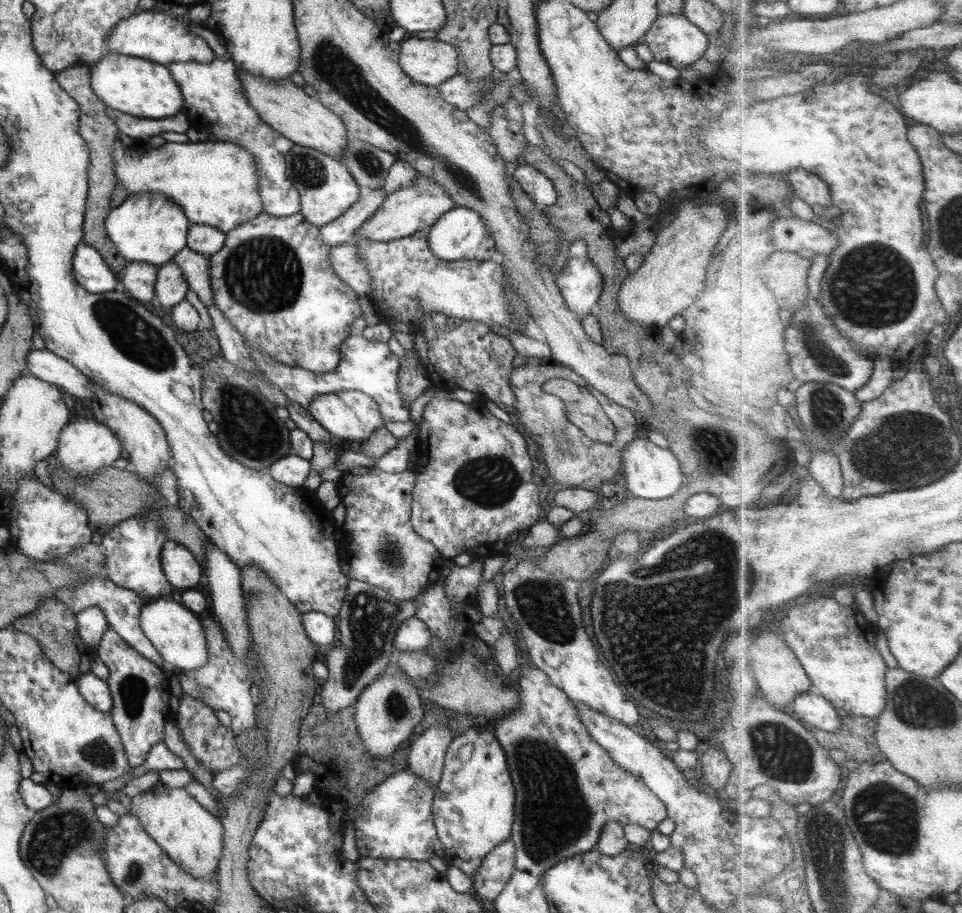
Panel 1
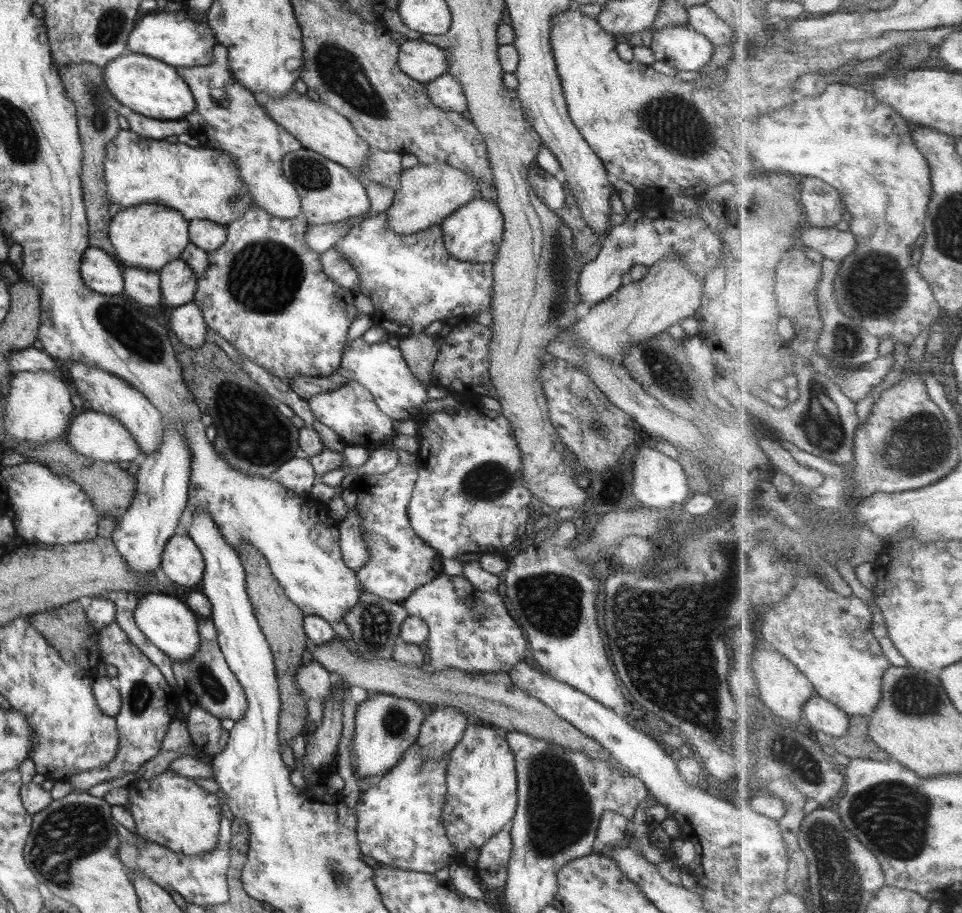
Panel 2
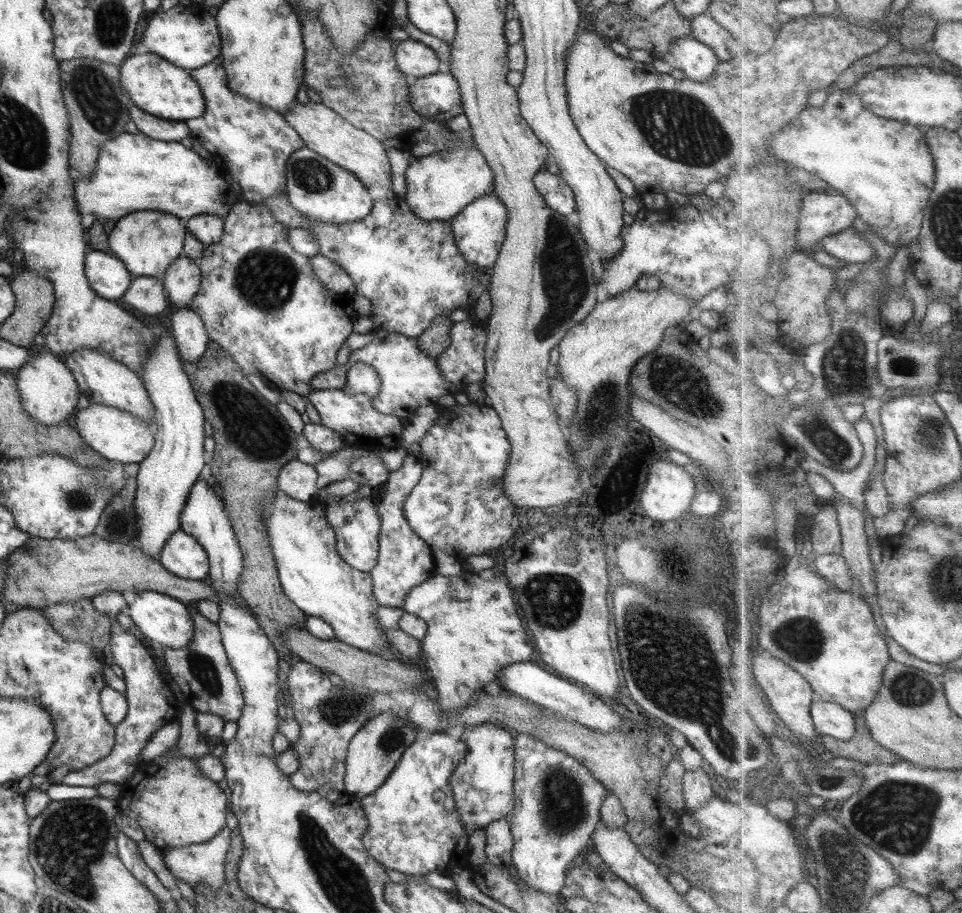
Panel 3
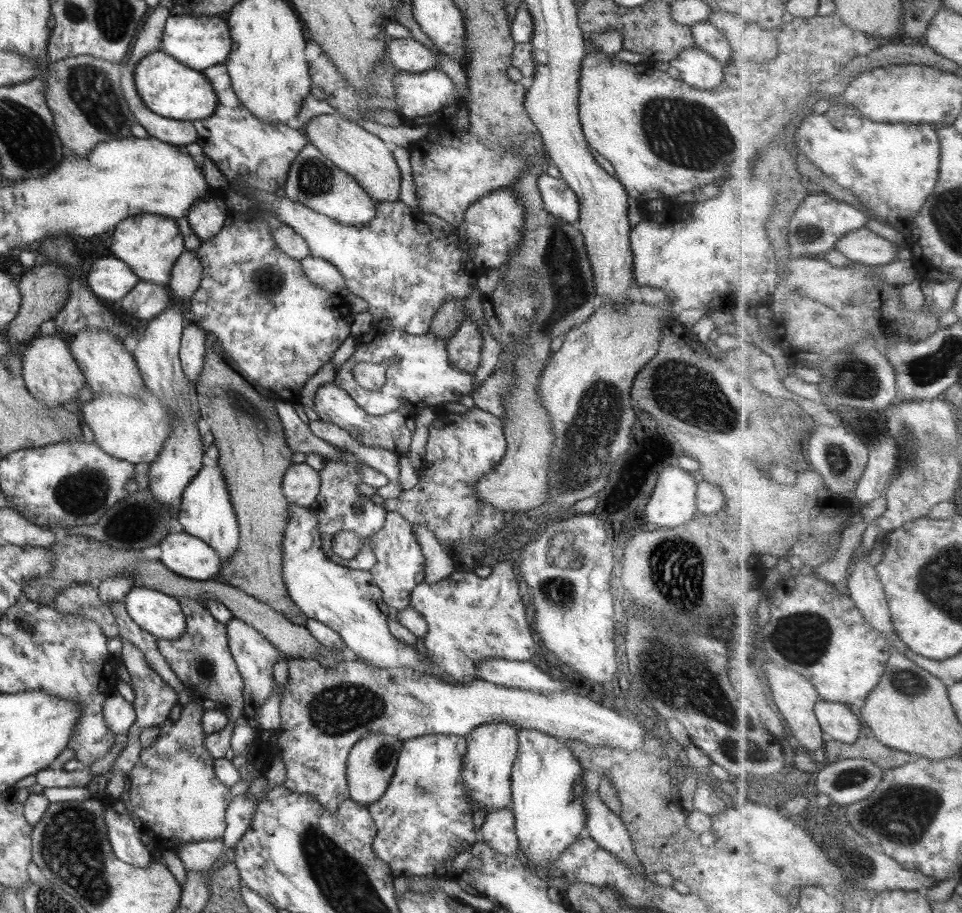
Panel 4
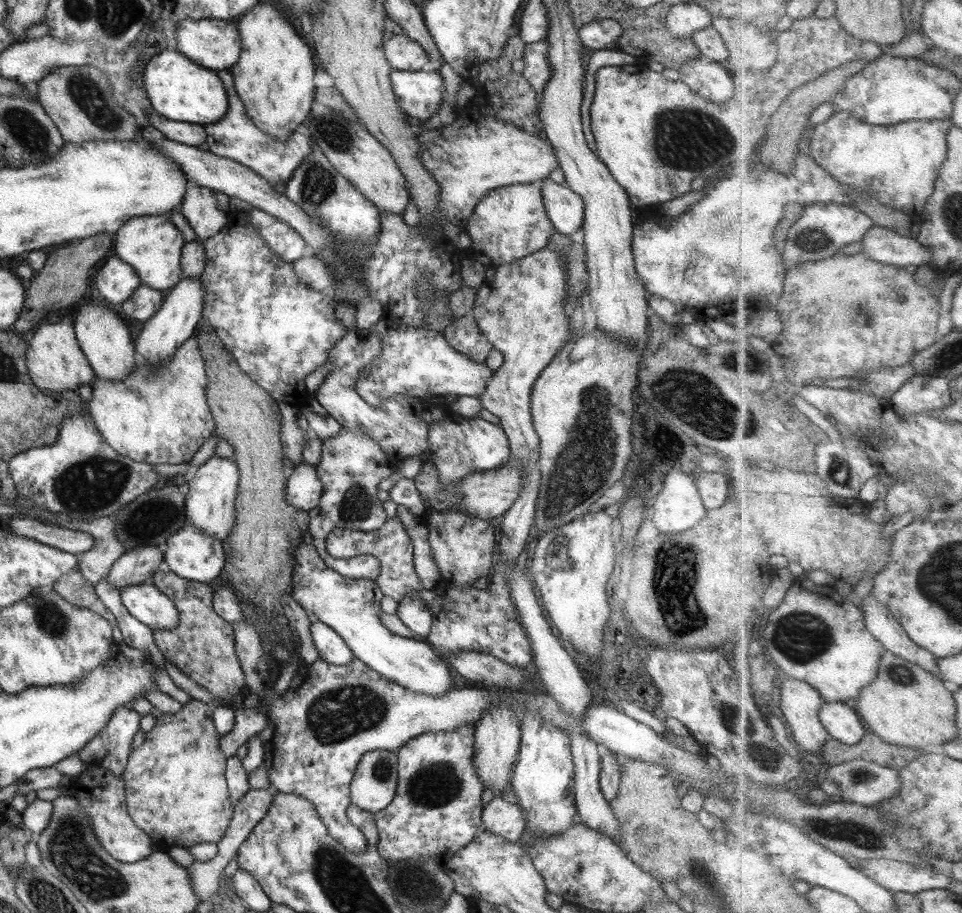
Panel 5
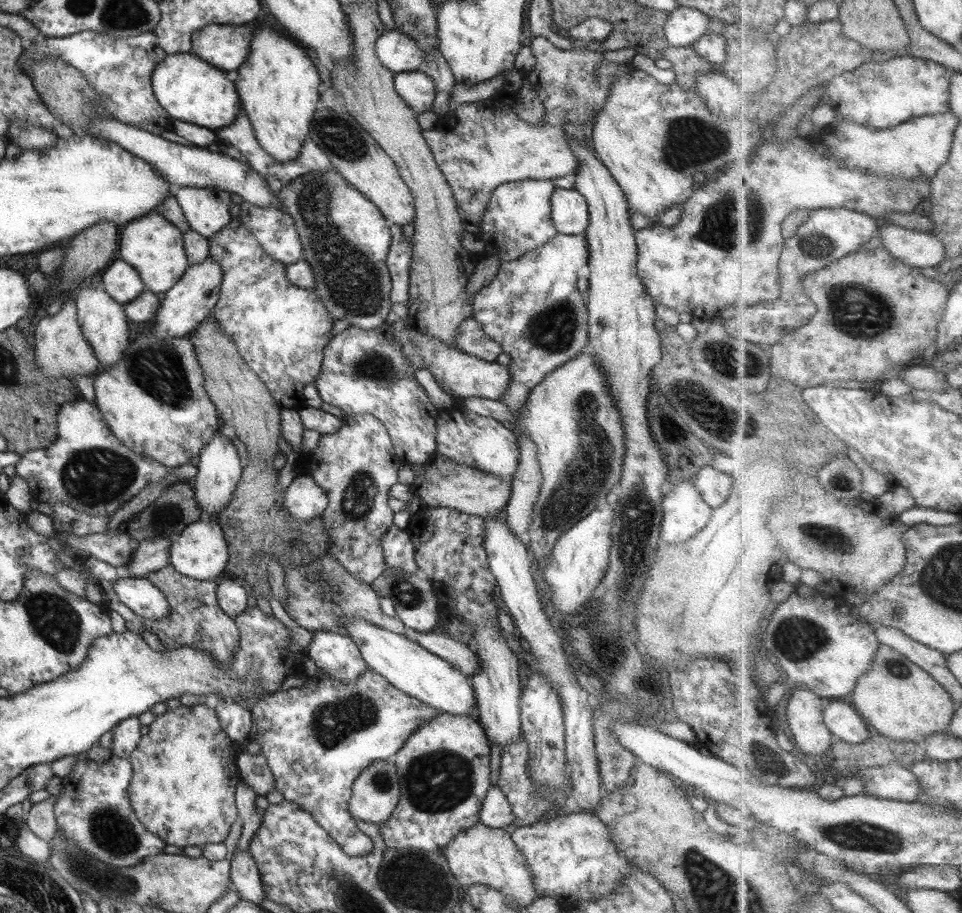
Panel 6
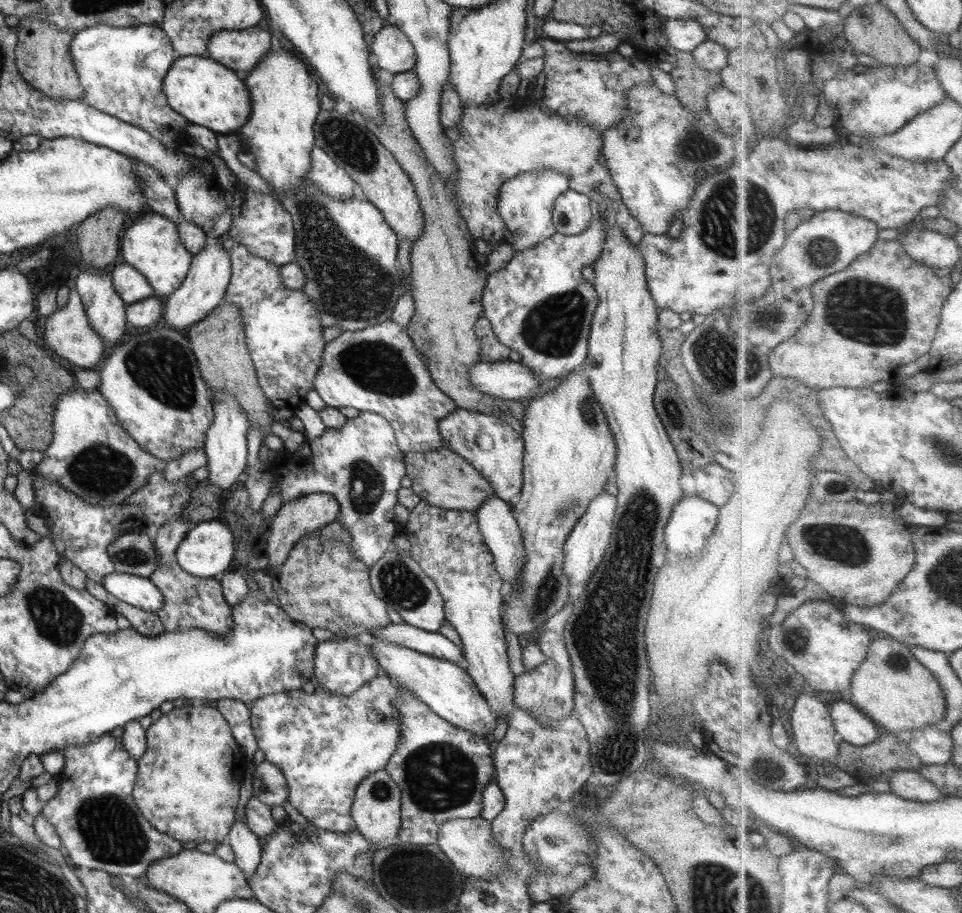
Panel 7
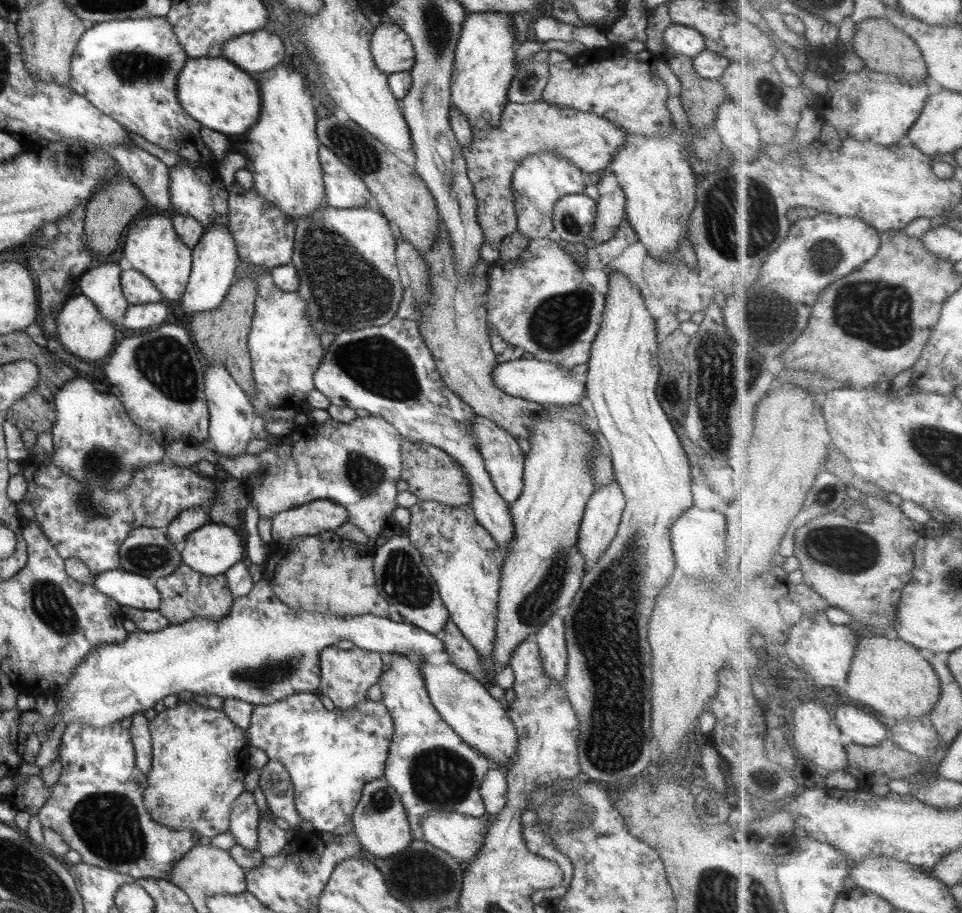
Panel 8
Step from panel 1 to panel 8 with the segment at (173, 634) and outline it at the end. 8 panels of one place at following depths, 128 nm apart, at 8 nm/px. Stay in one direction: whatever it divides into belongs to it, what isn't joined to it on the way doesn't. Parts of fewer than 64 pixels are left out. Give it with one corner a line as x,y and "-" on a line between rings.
122,568
107,570
95,576
96,590
121,606
158,611
161,594
147,576
134,574

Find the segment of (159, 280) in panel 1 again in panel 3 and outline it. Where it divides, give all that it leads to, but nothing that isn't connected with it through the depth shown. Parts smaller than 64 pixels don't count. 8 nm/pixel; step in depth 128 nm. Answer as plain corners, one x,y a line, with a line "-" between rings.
182,255
167,269
163,285
168,302
180,307
189,307
200,290
201,271
195,262

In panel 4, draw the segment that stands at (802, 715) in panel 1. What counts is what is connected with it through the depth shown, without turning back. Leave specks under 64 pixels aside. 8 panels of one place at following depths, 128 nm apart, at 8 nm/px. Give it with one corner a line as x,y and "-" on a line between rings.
822,700
817,705
817,716
831,739
856,743
863,736
862,718
846,704

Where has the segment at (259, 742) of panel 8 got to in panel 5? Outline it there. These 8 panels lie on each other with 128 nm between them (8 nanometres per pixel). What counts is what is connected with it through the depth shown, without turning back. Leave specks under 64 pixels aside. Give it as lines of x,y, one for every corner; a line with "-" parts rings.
356,658
344,666
336,666
320,659
310,665
303,662
298,664
298,671
291,686
281,699
273,700
273,704
267,708
269,721
257,736
265,751
264,762
269,782
272,782
277,792
295,794
309,800
315,806
330,836
337,839
346,850
360,854
362,850
366,850
366,837
348,819
347,809
351,806
349,786
362,754
376,750
397,752
411,739
420,735
450,732
464,724
476,725
476,721
485,711
491,710
499,702
511,704
511,709
516,711
516,701
514,696
508,697
500,690
492,690
492,686
466,682
462,682
449,694
433,698
429,695
415,694
412,690
391,682

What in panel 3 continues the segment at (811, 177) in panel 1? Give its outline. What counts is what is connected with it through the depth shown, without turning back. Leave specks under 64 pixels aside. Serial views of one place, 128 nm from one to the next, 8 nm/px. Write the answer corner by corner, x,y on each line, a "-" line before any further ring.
836,190
808,192
799,220
800,249
813,252
829,236
853,228
860,217
857,207

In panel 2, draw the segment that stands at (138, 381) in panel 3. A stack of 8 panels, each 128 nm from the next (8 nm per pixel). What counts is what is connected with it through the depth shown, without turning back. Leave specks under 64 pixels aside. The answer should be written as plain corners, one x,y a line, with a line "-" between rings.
72,362
67,365
67,370
73,391
84,400
88,400
92,410
118,419
118,422
134,435
134,441
138,443
142,453
149,455
162,445
166,432
162,413
156,405
150,403
150,399
147,399
144,393
138,392
138,389
132,387
128,381
86,363

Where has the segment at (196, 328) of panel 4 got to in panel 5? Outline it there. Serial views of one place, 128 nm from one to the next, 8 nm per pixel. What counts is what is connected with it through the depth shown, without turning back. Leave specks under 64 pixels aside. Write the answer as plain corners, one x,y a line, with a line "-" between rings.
191,337
179,346
174,356
164,361
158,368
152,367
147,360
138,358
134,371
123,379
104,381
95,378
90,382
93,392
92,398
87,401
86,410
94,419
98,432
118,454
154,466
189,463
192,456
198,452
198,448
214,435
214,419
206,400
207,380
198,341
195,337

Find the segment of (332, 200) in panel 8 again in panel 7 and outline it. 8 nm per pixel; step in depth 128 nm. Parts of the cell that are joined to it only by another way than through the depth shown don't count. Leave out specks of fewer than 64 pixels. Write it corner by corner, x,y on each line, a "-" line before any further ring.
314,145
310,150
310,157
312,164
306,174
306,180
318,184
320,190
332,199
346,201
355,198
356,181
353,181
325,150

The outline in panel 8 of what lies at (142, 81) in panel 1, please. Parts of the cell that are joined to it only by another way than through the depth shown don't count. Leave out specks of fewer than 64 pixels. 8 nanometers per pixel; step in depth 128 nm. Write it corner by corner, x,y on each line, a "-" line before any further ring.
188,57
176,80
176,93
182,109
202,126
229,136
244,134
258,123
262,108
258,81
224,57

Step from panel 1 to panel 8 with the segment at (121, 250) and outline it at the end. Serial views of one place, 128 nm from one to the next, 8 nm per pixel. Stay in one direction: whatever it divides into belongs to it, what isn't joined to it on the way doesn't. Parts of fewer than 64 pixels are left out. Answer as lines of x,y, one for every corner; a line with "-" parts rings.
150,216
138,220
128,229
124,240
124,257
133,270
148,277
166,300
180,300
192,269
192,249
174,231
171,218

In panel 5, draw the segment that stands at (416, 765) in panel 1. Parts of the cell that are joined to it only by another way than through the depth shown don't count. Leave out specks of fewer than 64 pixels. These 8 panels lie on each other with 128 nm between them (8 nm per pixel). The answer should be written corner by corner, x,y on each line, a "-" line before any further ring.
544,247
542,250
533,252
533,254
510,264
498,266
494,270
494,275
486,278
480,289
477,290
471,316
475,318
478,329
496,350
500,350
504,358
503,364
496,369
492,374
492,378
486,382
486,390
478,398
483,408
489,410
500,419
500,426
507,436
512,458
518,462
518,466
520,466
520,470
524,474
521,483
522,493
518,495
518,499
514,501
514,504
499,520
501,534
504,536
504,538
501,536
499,541
502,560
496,566
493,566
495,572
488,589
478,589
474,586
458,588
452,582
448,582
448,584
440,582
430,590
426,588
418,590
420,597
426,601
430,613
432,613
432,626
430,632
424,637
425,642
428,642
442,658
448,658
448,655
454,653
454,651
476,651
491,654
507,662
510,666
516,666
518,669
524,669
530,662
533,662
530,640
528,640
528,636
524,632
524,626
518,622
518,610
514,608
514,602
510,598
508,569
512,569
514,563
521,562
527,543
530,541
532,524
535,524
536,501
538,500
541,482
538,466
540,439
533,427
530,397
532,386
534,386
534,382
536,382
540,372
554,360
559,350
562,350
562,346
568,342
568,338
575,337
575,335
569,336
570,312
568,308
564,308
566,298
568,298
568,295
566,295
565,262
563,262
563,256
550,247

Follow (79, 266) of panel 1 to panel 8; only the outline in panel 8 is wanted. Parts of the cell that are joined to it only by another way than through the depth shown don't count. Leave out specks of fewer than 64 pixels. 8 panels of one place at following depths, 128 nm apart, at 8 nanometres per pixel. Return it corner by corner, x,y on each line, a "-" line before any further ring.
124,270
120,273
120,286
130,305
162,302
162,293
154,283
136,270

